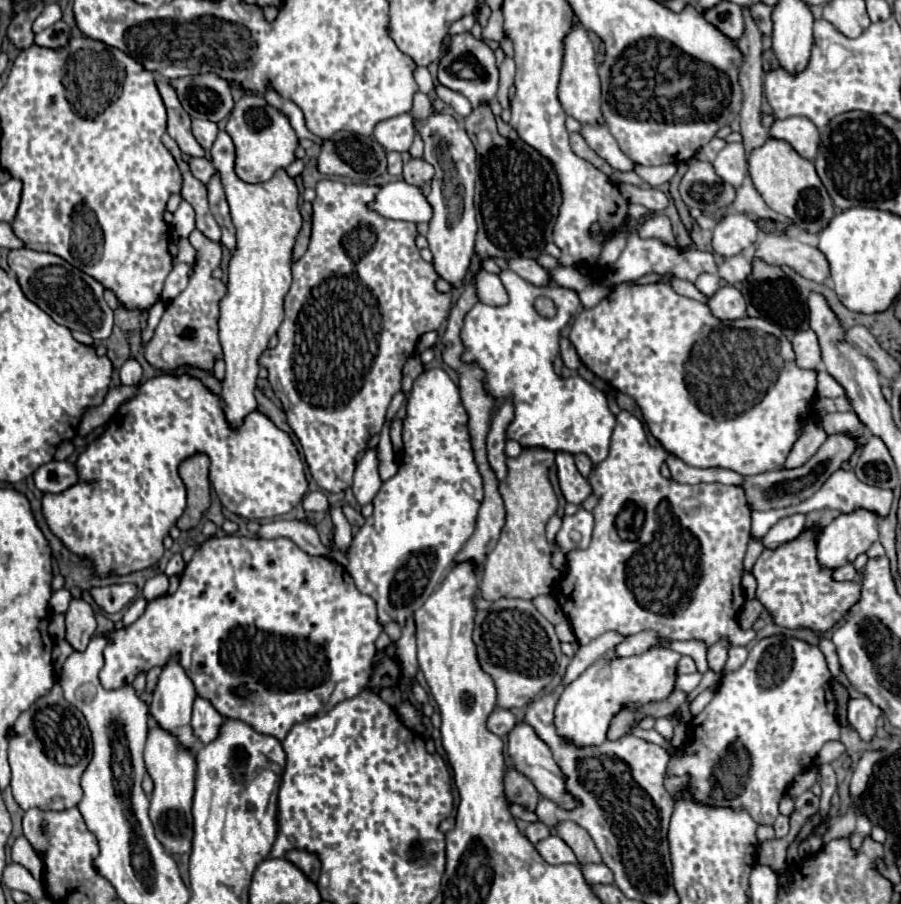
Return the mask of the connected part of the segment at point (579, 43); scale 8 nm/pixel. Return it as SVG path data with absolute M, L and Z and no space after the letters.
M574 15L570 33L564 37L564 59L562 59L562 73L560 73L560 85L558 85L558 101L562 109L566 111L566 115L574 117L580 123L602 121L600 79L596 71L596 61L594 61L594 49L584 25L578 21L576 15Z

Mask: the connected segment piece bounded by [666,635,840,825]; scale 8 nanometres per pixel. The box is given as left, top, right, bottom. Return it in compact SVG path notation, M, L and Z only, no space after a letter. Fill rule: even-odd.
M786 635L760 639L748 651L746 663L726 675L714 699L704 707L700 715L690 721L692 741L682 747L680 757L670 757L666 775L690 775L694 797L698 801L726 807L746 807L756 823L772 825L778 817L778 803L784 797L794 775L814 761L816 753L826 741L840 739L840 725L836 721L836 701L832 695L830 677L832 675L828 671L826 657L816 645Z

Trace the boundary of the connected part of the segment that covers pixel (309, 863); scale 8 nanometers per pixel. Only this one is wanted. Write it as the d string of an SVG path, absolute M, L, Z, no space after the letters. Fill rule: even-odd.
M294 849L294 851L288 851L284 857L288 861L292 861L296 867L300 867L312 881L318 881L318 875L320 875L320 859L318 859L318 855Z

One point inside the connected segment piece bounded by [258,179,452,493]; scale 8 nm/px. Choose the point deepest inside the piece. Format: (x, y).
(361, 297)

